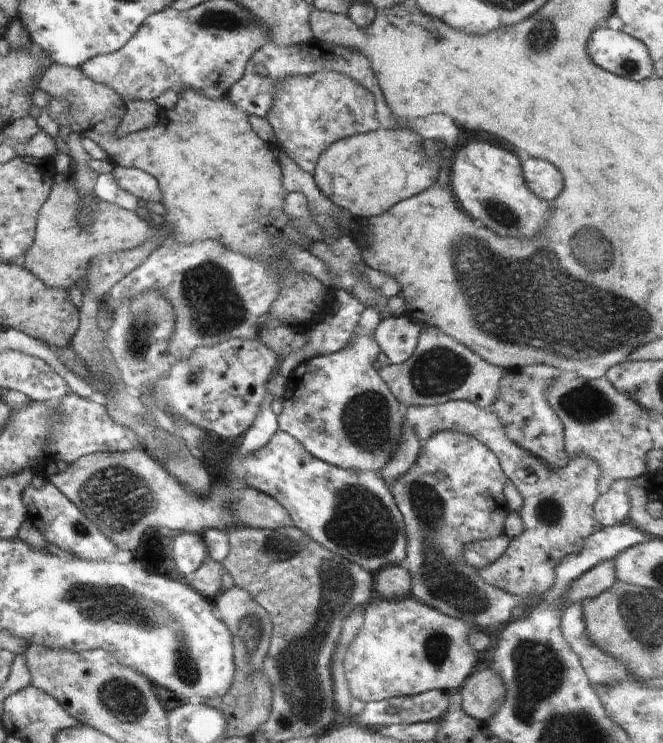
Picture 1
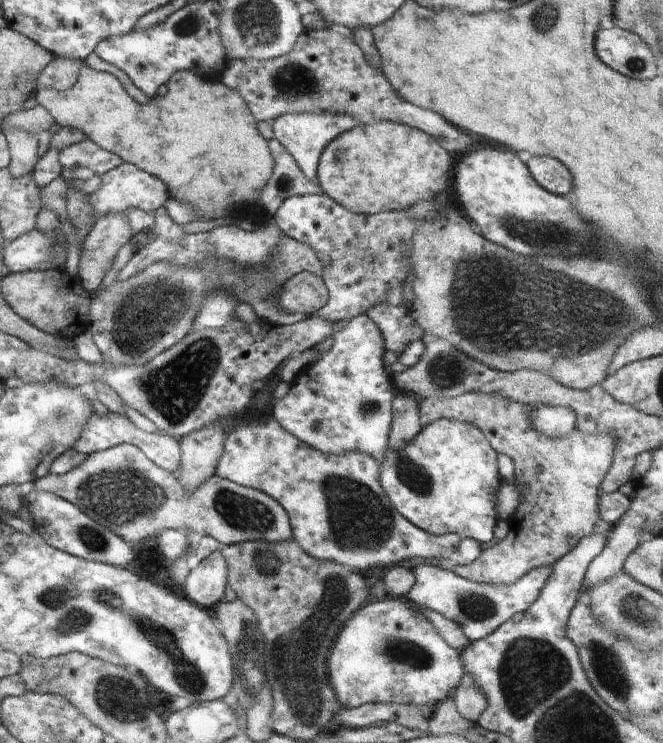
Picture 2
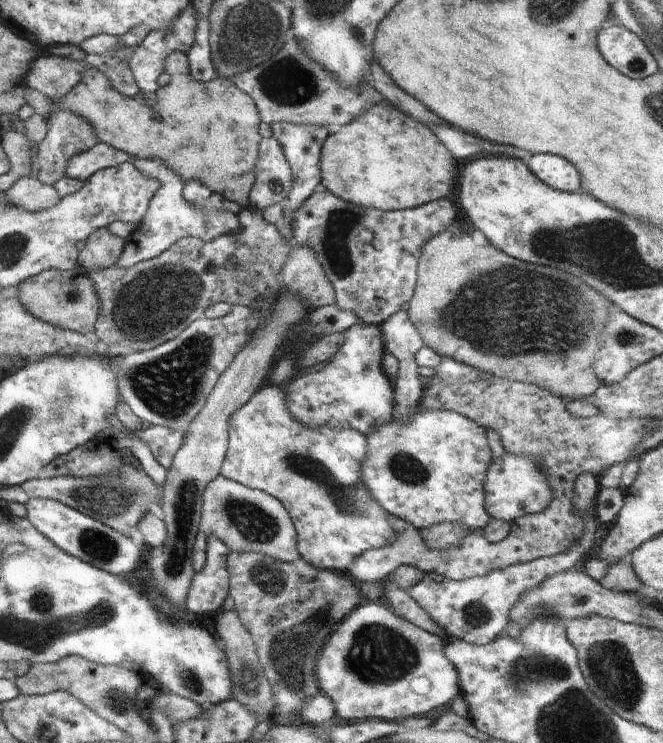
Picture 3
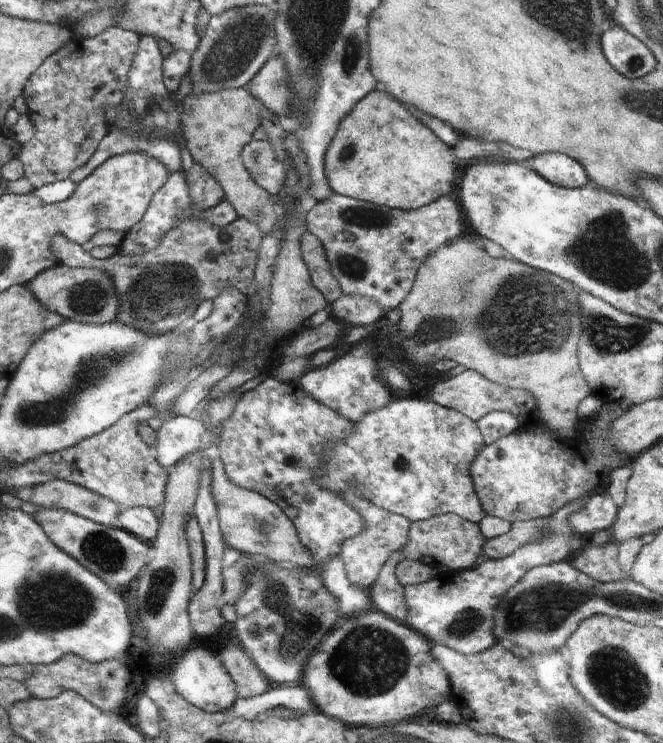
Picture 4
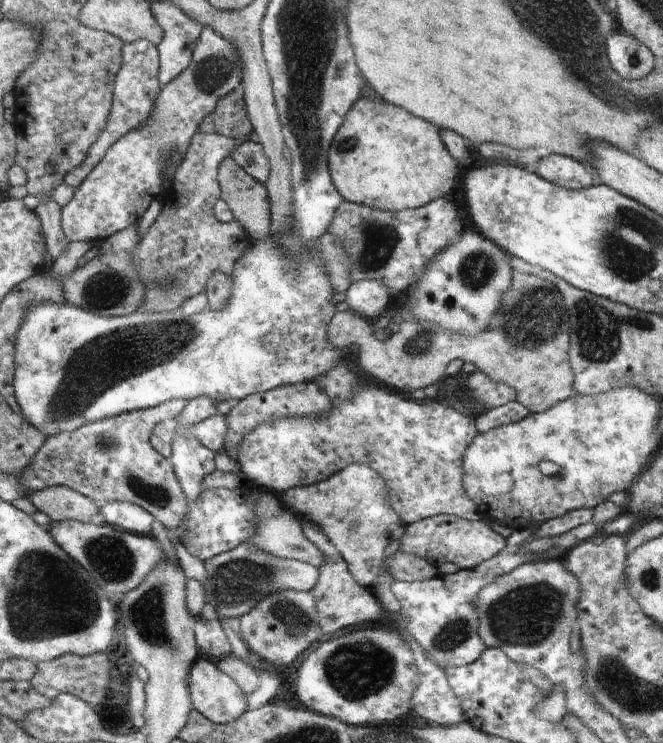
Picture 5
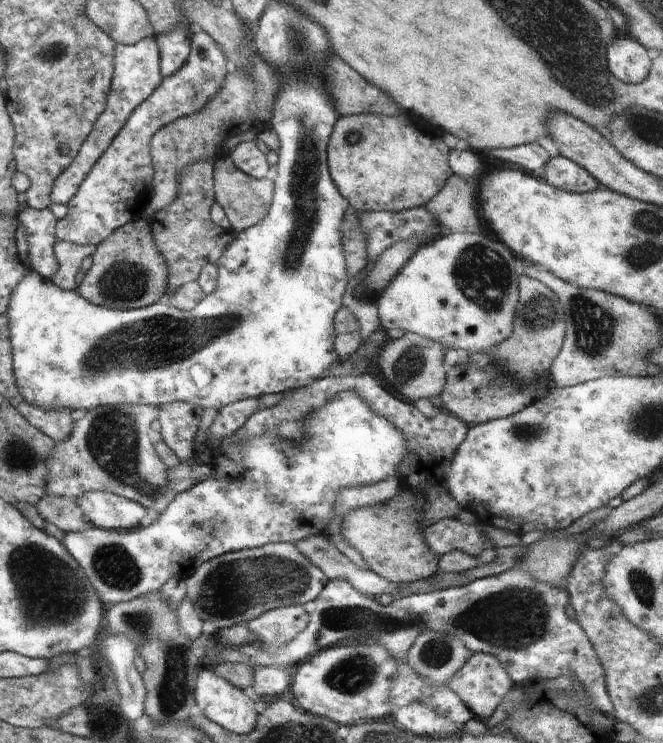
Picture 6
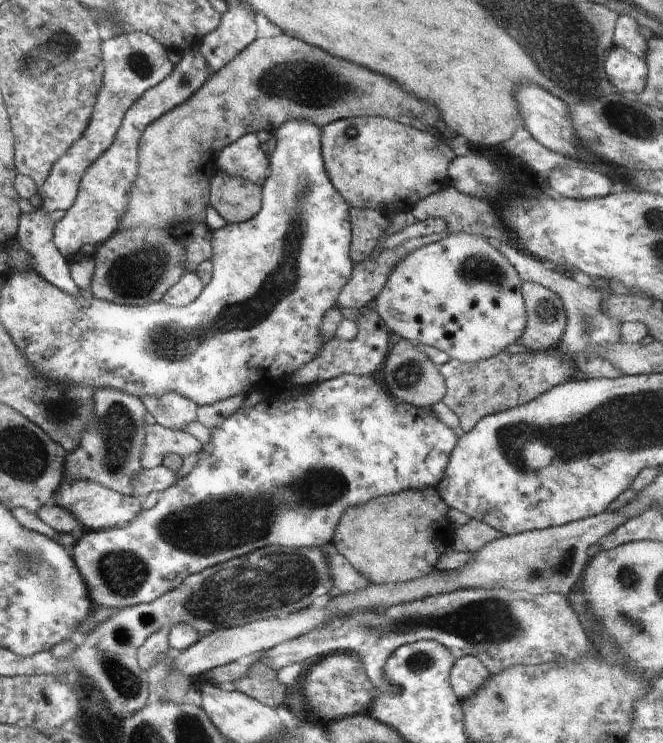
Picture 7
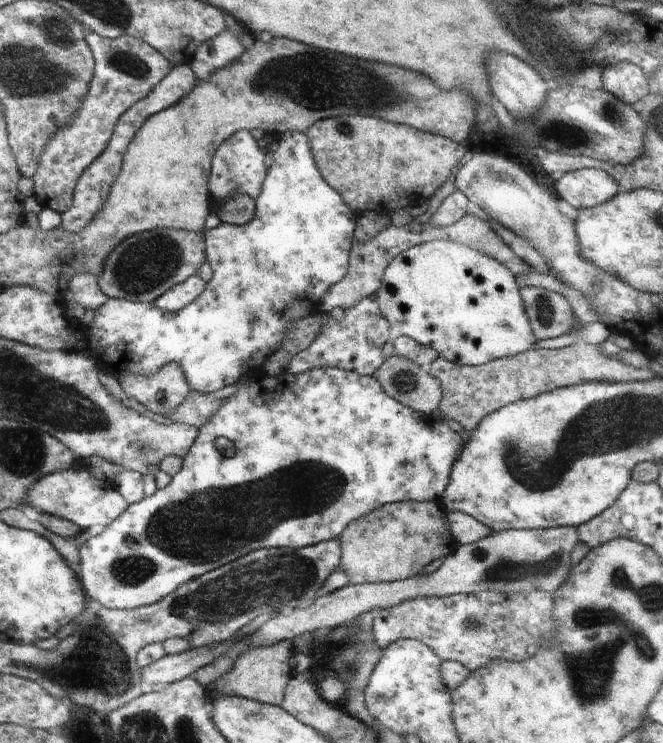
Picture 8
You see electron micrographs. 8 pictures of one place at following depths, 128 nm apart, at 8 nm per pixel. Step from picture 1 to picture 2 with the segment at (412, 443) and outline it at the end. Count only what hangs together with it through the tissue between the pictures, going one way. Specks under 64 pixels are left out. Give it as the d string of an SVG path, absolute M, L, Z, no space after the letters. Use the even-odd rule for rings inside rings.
M398 392L392 401L392 424L389 434L390 452L400 452L406 444L410 444L420 431L422 423L419 419L420 401L413 394Z

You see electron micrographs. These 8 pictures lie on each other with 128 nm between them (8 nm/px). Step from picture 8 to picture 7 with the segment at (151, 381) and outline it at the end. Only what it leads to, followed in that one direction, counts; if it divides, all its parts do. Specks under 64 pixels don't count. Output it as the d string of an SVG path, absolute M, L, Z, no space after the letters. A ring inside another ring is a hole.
M164 392L160 396L145 396L141 398L146 411L154 416L156 422L170 430L183 430L183 426L196 422L197 404L188 400L178 392Z

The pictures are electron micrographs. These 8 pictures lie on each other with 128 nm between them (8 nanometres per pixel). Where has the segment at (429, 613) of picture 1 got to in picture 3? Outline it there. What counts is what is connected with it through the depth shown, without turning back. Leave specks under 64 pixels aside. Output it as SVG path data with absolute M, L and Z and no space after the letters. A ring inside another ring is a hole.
M364 600L340 622L338 630L326 640L319 653L315 675L321 694L328 696L336 707L336 714L348 722L352 720L378 719L392 722L406 716L425 716L427 712L450 704L460 690L456 666L444 654L444 642L414 623L396 616L396 612L385 601ZM424 676L430 681L430 690L425 694L415 692L410 686L414 678Z

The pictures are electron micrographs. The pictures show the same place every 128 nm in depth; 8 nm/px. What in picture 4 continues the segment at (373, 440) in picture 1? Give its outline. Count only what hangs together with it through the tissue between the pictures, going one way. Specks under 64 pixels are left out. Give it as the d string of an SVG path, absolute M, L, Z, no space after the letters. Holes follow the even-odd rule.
M369 337L365 341L362 340L360 345L352 348L348 353L340 354L327 366L308 367L297 382L308 396L312 396L312 400L316 400L318 404L325 404L326 408L330 408L332 412L344 416L354 424L358 424L364 414L384 408L394 399L387 388L382 372L376 368L371 339Z

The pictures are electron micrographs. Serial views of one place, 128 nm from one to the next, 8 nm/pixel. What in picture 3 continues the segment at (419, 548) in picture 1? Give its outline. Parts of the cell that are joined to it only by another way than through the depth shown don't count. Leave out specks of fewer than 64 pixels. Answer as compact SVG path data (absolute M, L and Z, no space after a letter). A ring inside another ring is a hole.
M417 408L408 420L391 420L376 432L365 436L366 460L362 464L360 478L370 496L396 518L412 524L417 529L430 528L441 522L464 524L470 530L483 530L490 522L490 514L484 506L484 483L493 456L485 438L485 429L461 414L445 410ZM581 474L574 482L574 498L572 506L574 512L584 516L584 536L568 550L556 556L540 557L524 564L508 566L504 570L490 572L486 576L466 578L466 580L452 580L446 576L440 576L436 572L424 573L424 578L411 586L407 591L409 595L419 604L422 610L428 612L430 618L438 626L444 628L453 640L467 643L486 645L496 640L500 632L510 622L510 612L516 606L516 602L522 598L524 592L538 588L546 578L552 574L560 574L567 570L580 567L586 556L598 541L595 539L595 532L599 526L596 516L590 516L590 502L601 493L599 488L599 477L594 474Z

